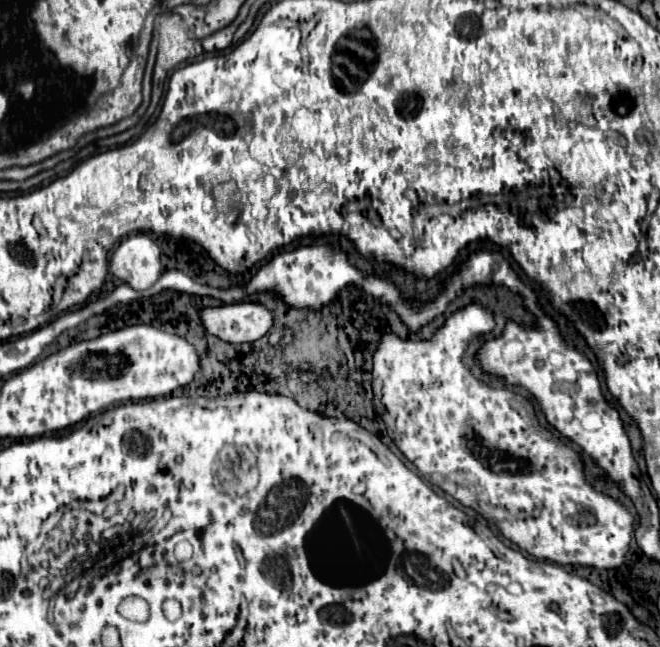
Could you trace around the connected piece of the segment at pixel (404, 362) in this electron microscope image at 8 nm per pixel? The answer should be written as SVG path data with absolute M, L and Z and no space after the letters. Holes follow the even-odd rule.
M473 286L450 304L452 312L461 308L463 310L449 316L445 324L438 318L419 332L409 332L415 336L412 341L425 339L427 342L409 342L395 334L381 338L373 356L373 392L377 412L385 420L389 436L407 460L415 464L423 480L439 486L463 506L479 512L493 522L507 540L527 550L531 556L561 566L621 566L629 550L635 520L615 498L638 521L631 500L605 478L584 452L579 452L591 477L590 482L585 480L577 452L569 452L569 446L559 444L553 434L545 434L549 423L535 400L532 404L542 426L537 422L529 400L513 394L505 386L491 388L473 378L474 375L484 382L501 380L485 374L475 359L481 342L479 338L476 343L469 343L463 357L465 364L461 360L461 354L473 336L487 334L493 326L500 336L509 318L523 326L531 326L533 316L523 308L521 297L504 286L488 289ZM475 299L480 306L469 304L463 308ZM481 306L493 312L496 325L491 312ZM432 336L433 340L428 340Z

